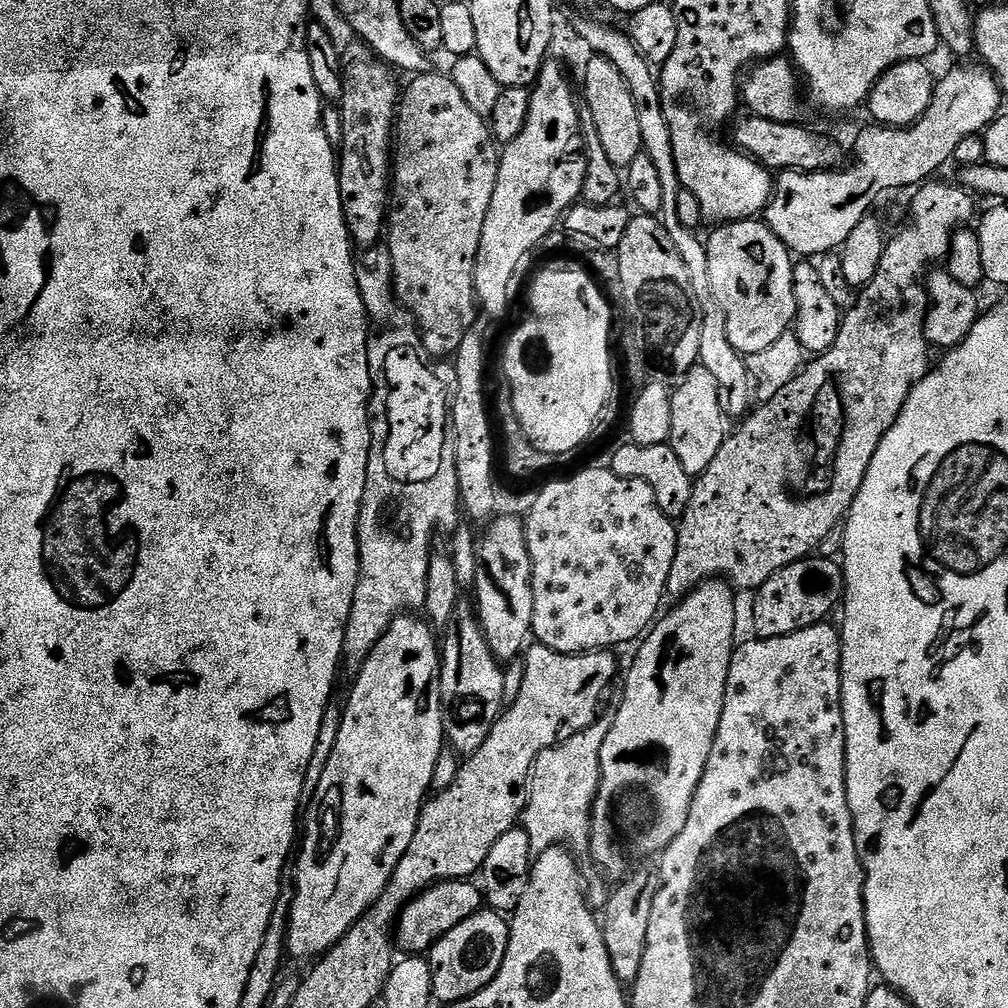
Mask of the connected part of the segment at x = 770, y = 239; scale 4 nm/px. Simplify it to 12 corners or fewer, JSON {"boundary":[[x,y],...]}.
{"boundary":[[759,219],[707,237],[736,351],[793,327],[793,253]]}

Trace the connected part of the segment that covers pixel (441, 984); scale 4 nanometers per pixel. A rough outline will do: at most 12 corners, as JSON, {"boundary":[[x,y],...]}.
{"boundary":[[495,910],[432,945],[432,999],[478,994],[506,958],[510,924]]}

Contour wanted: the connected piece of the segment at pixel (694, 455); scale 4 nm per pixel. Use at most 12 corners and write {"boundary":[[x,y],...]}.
{"boundary":[[692,368],[672,392],[670,443],[703,474],[726,435],[718,382]]}

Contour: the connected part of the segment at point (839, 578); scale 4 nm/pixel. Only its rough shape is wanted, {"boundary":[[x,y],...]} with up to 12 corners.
{"boundary":[[804,557],[755,591],[751,633],[823,623],[844,593],[837,561]]}

